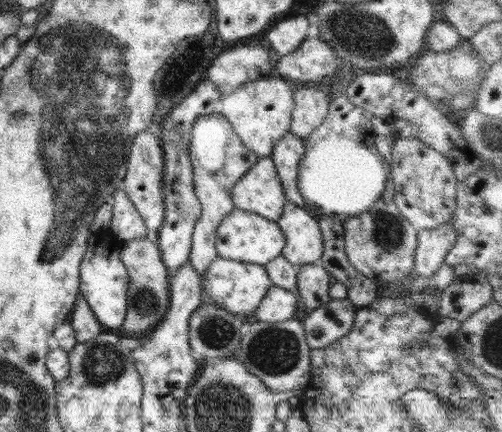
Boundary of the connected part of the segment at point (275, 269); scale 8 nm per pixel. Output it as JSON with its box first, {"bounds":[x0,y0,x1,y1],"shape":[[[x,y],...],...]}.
{"bounds":[263,255,308,316],"shape":[[[282,255],[277,256],[274,260],[263,265],[263,267],[267,270],[270,283],[272,283],[273,286],[288,290],[296,296],[299,316],[306,314],[308,309],[302,299],[300,299],[300,295],[298,295],[298,267],[288,262]]]}

